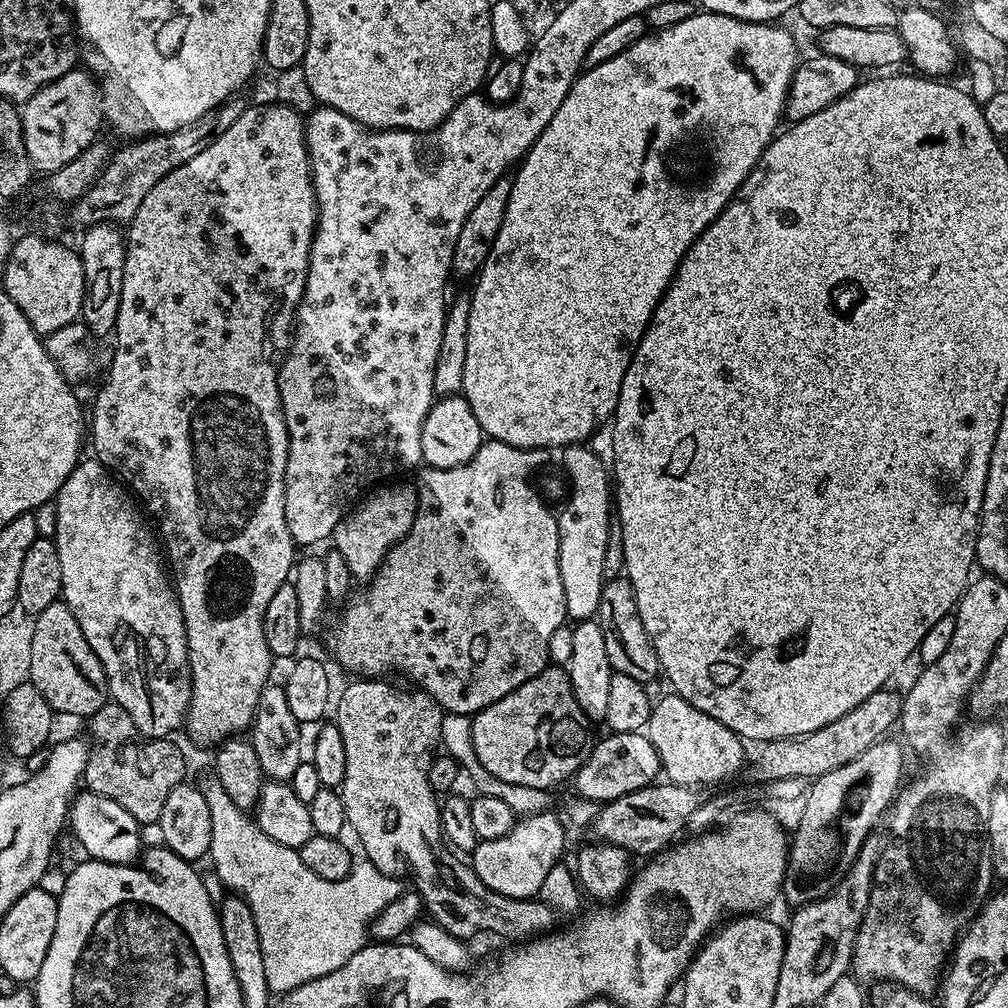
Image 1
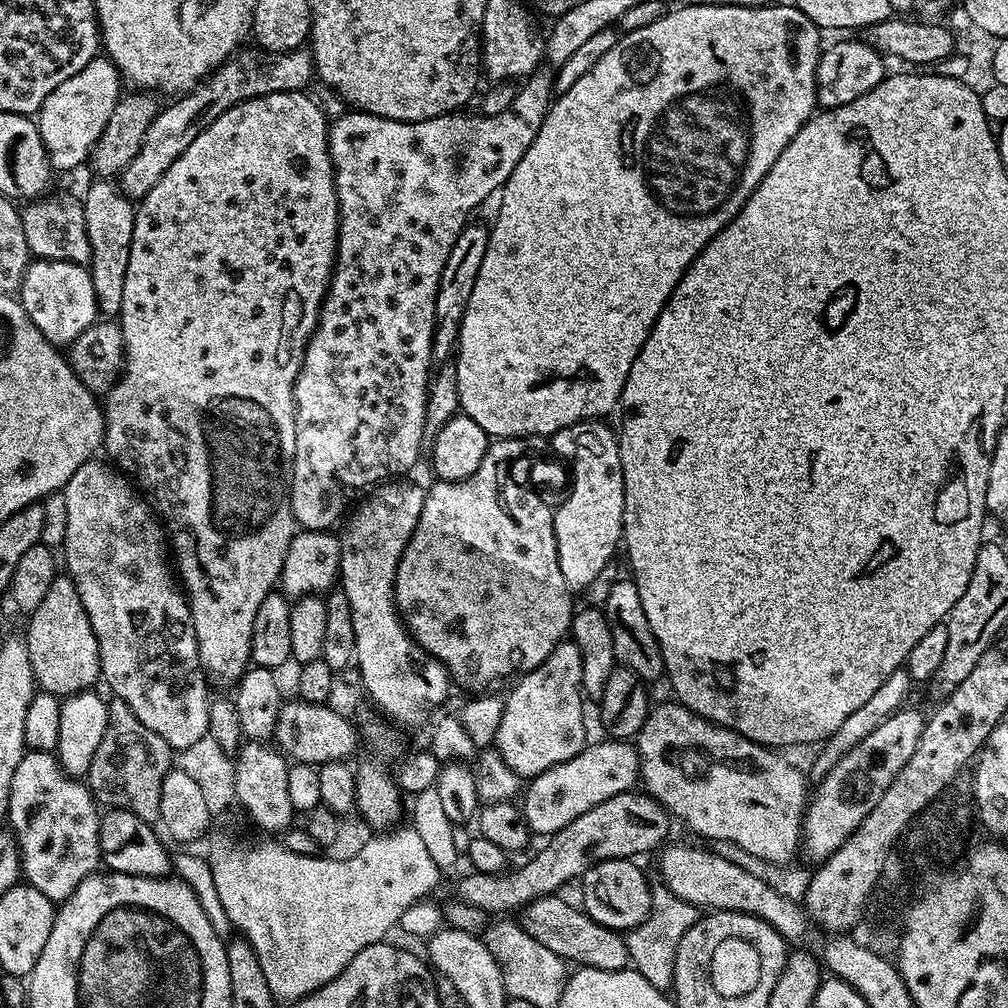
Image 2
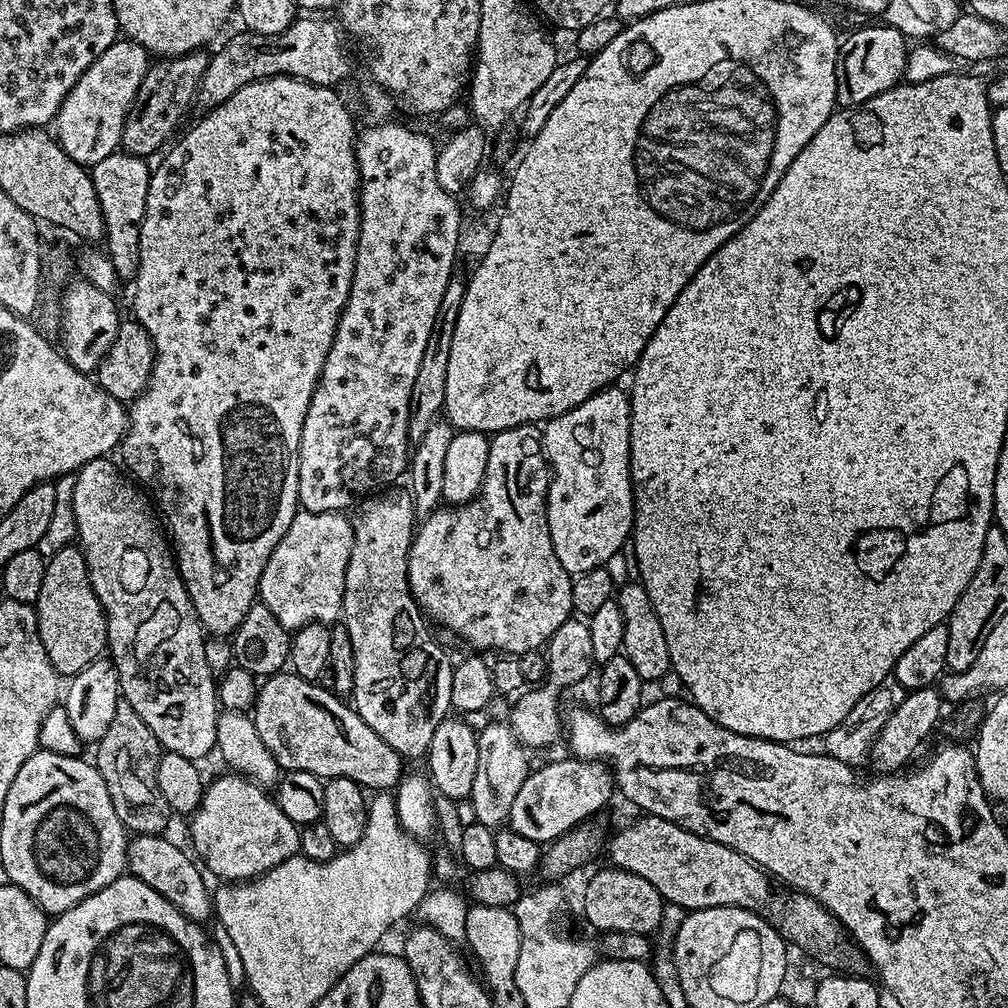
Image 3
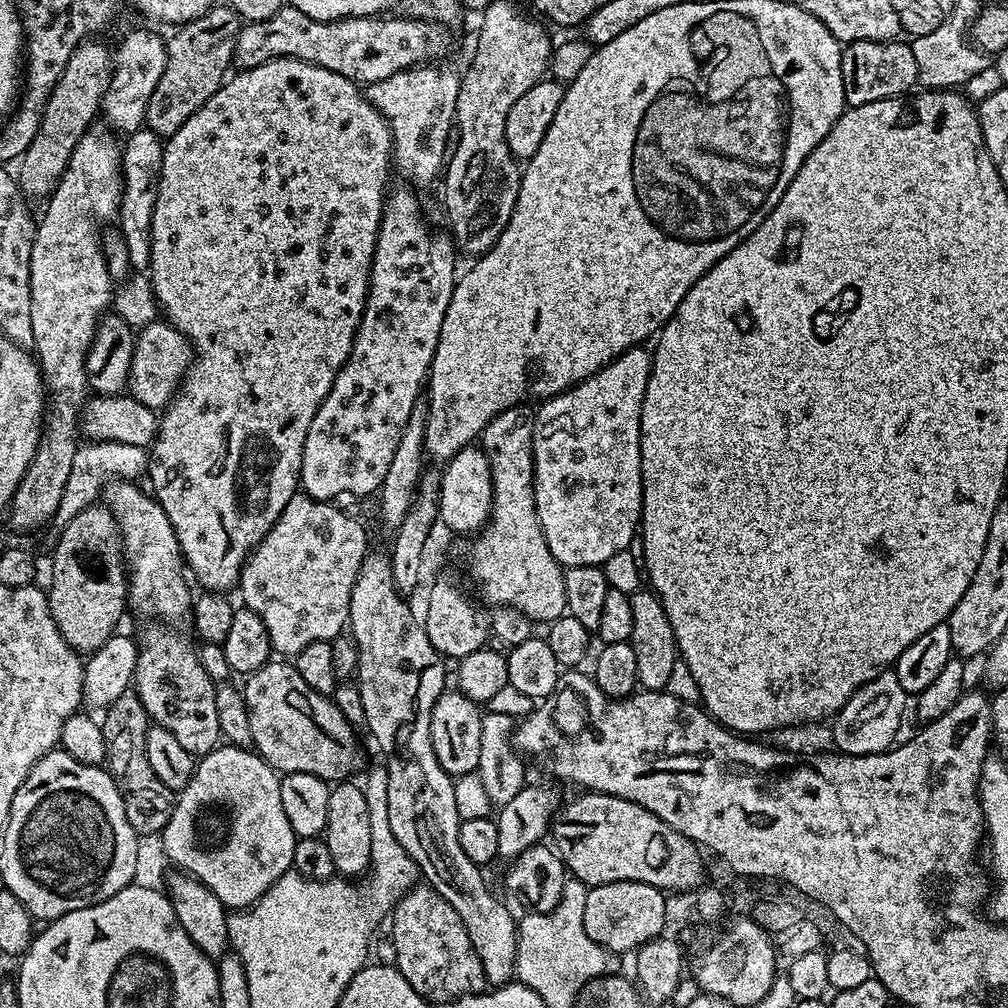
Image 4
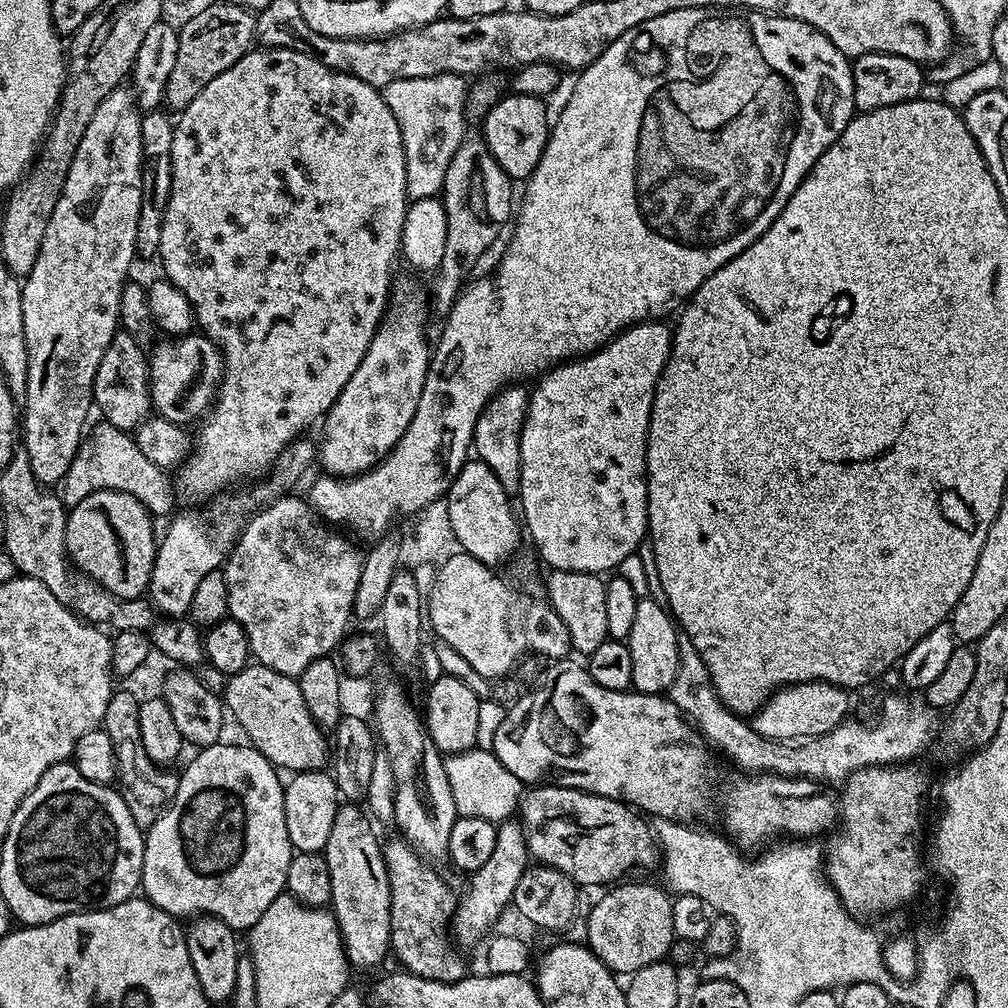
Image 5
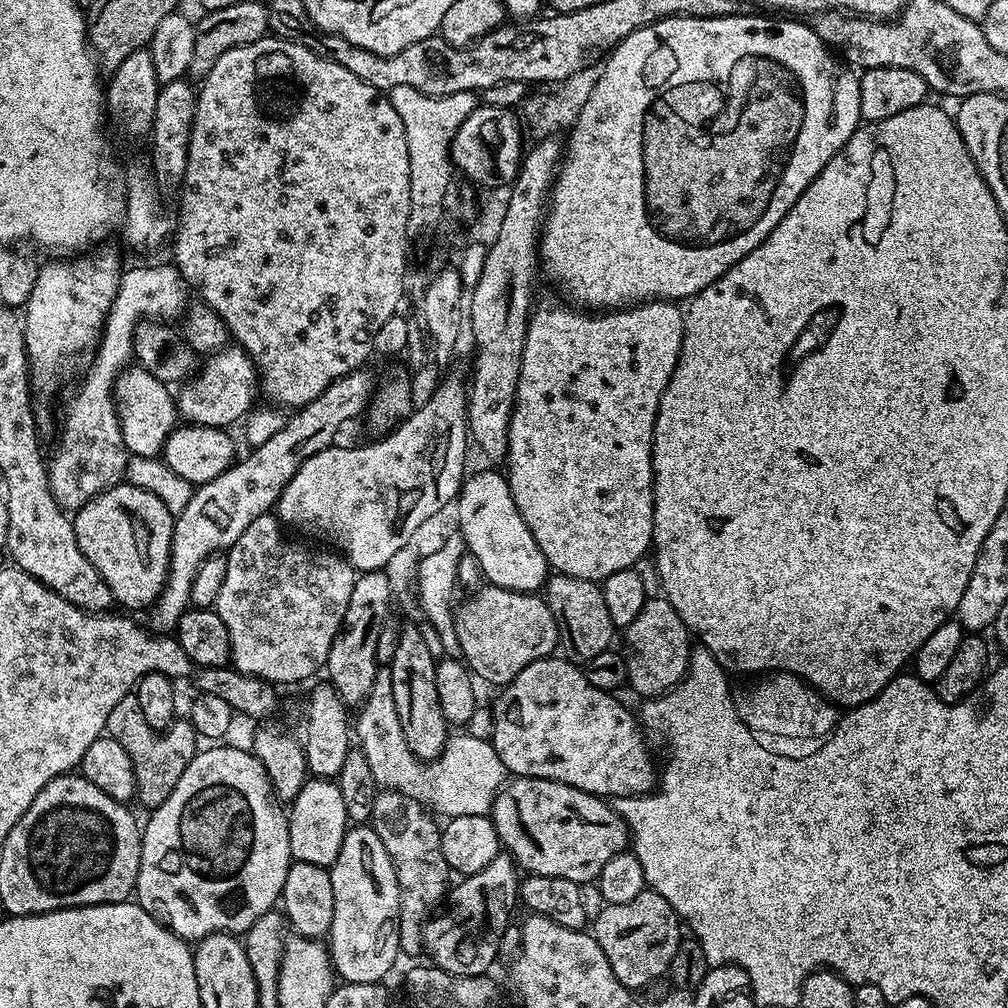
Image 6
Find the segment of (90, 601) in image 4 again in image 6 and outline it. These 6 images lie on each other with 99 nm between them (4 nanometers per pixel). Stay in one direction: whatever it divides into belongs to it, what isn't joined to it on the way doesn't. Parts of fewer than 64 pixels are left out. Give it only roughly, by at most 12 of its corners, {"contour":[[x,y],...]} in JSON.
{"contour":[[121,482],[75,509],[113,601],[148,610],[174,515]]}

